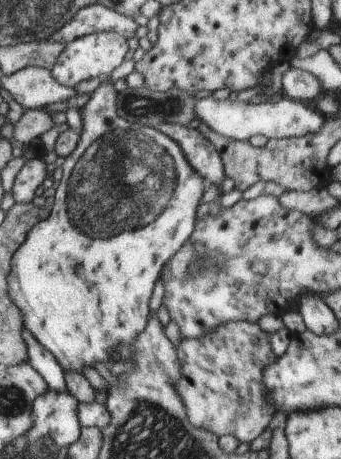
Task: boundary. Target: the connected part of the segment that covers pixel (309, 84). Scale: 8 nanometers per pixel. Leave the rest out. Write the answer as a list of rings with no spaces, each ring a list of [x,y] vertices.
[[[291,68],[283,73],[281,78],[281,97],[304,101],[315,101],[319,95],[322,95],[321,83],[317,83],[315,75],[309,71]]]

